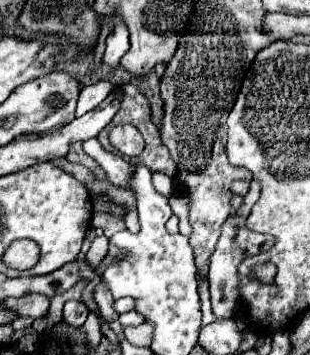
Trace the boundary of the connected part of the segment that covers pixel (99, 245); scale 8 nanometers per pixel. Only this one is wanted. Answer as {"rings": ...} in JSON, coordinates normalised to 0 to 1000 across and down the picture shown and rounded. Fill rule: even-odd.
{"rings":[[[303,668],[303,679],[297,679],[297,690],[290,690],[290,701],[284,701],[284,713],[277,713],[277,724],[284,724],[284,746],[310,763],[310,752],[335,735],[335,724],[348,718],[348,668]]]}

